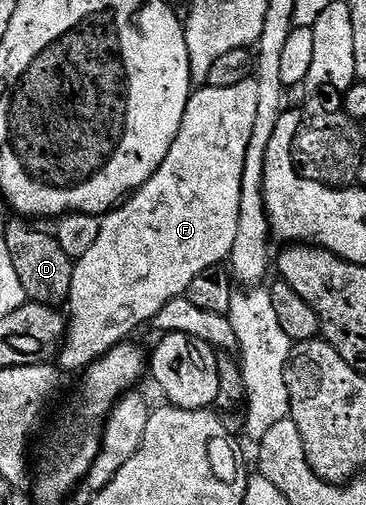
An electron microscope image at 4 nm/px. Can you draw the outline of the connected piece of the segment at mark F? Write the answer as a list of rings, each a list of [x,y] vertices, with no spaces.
[[[252,78],[245,82],[237,82],[237,86],[225,86],[213,88],[200,87],[192,91],[189,102],[185,106],[185,118],[181,122],[181,130],[161,166],[140,188],[135,189],[130,197],[118,205],[114,210],[102,217],[100,234],[97,242],[86,251],[85,256],[75,261],[73,270],[73,286],[71,287],[71,299],[69,301],[69,319],[67,321],[67,338],[63,341],[63,347],[59,350],[57,364],[60,369],[78,373],[91,367],[95,361],[101,359],[110,348],[116,348],[128,339],[130,332],[138,330],[142,324],[150,325],[155,315],[169,302],[186,297],[193,278],[197,278],[202,272],[209,272],[220,267],[219,264],[228,259],[233,250],[233,242],[237,239],[237,224],[241,214],[241,184],[245,174],[245,154],[249,150],[249,140],[253,138],[253,122],[257,119],[257,86],[258,79]]]

